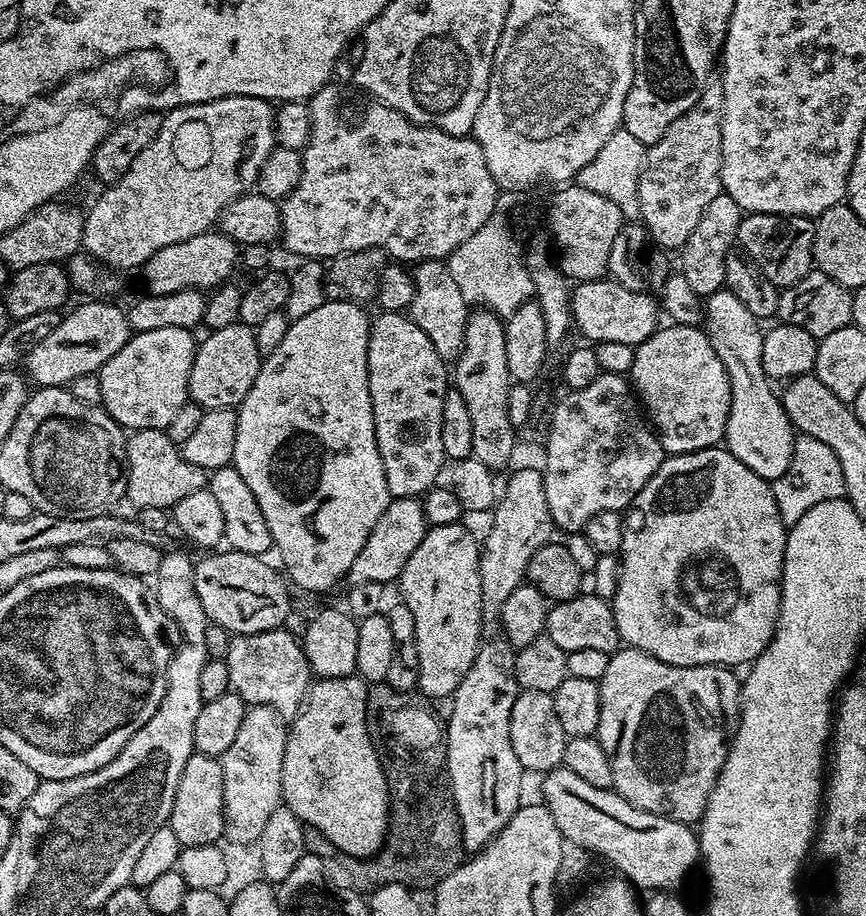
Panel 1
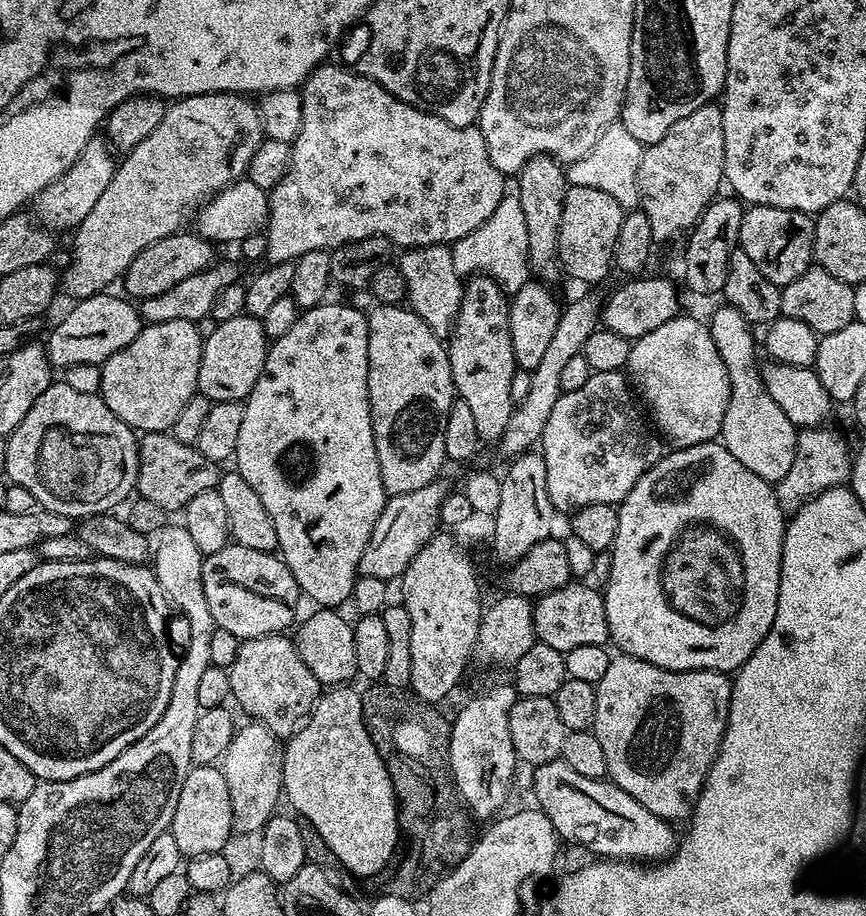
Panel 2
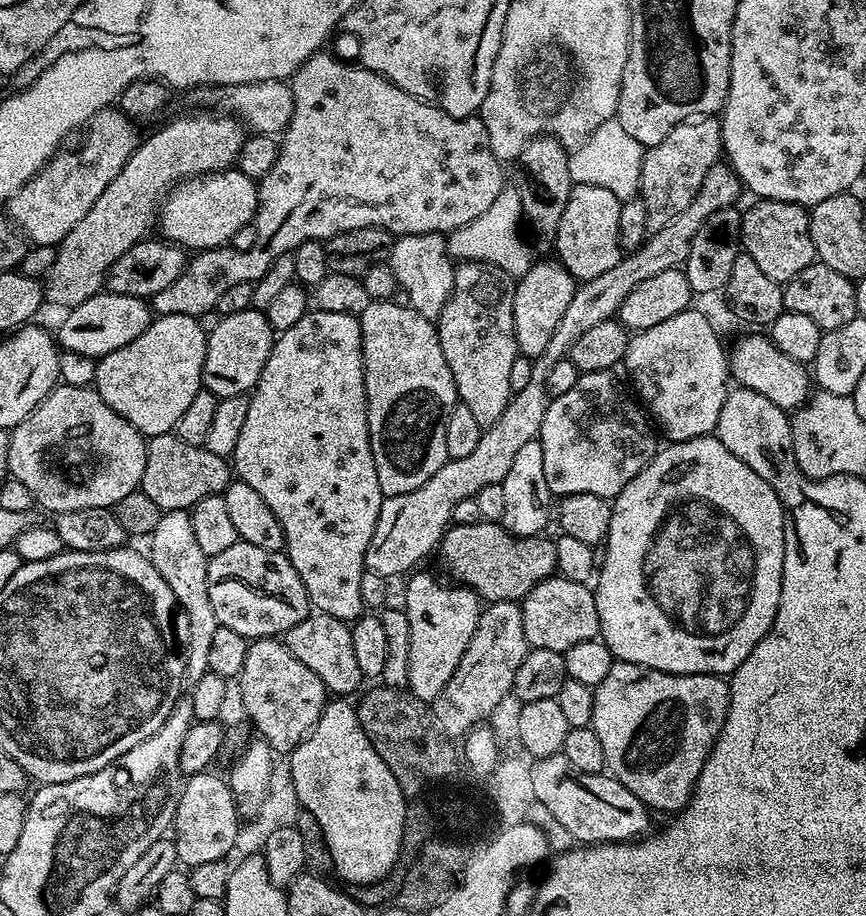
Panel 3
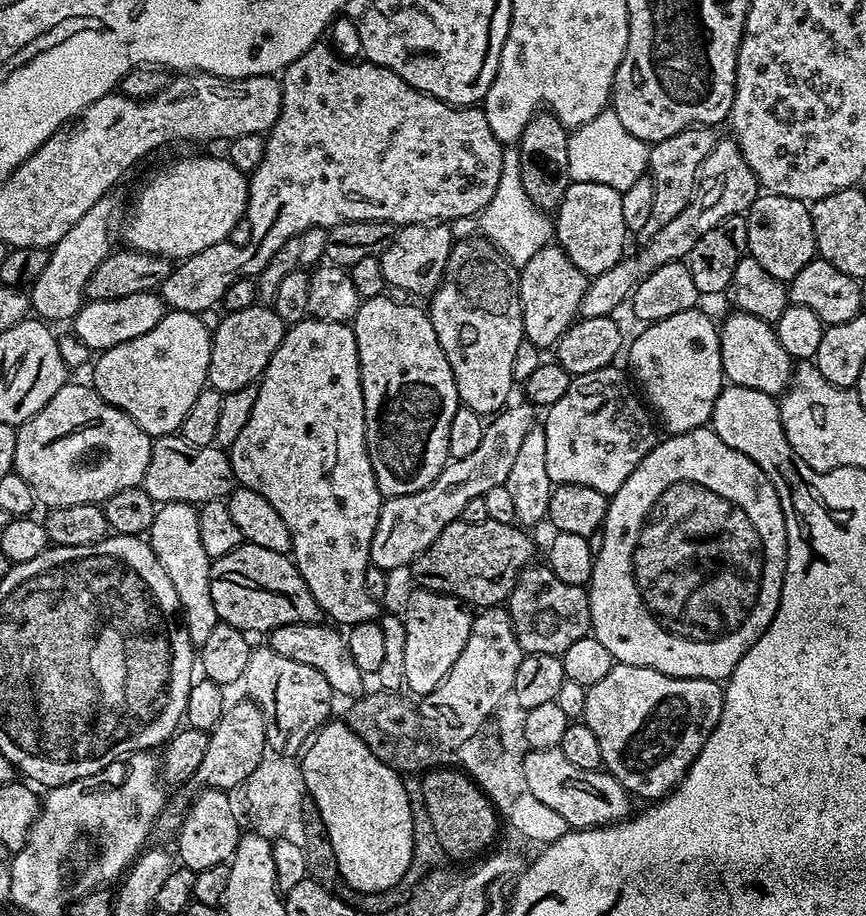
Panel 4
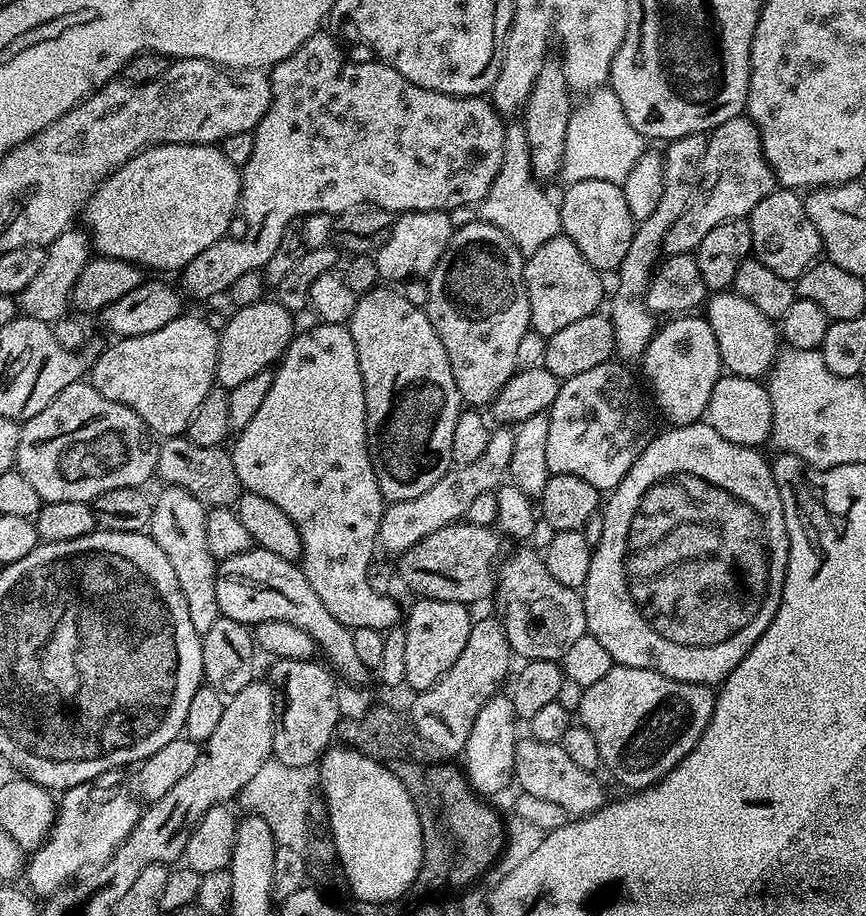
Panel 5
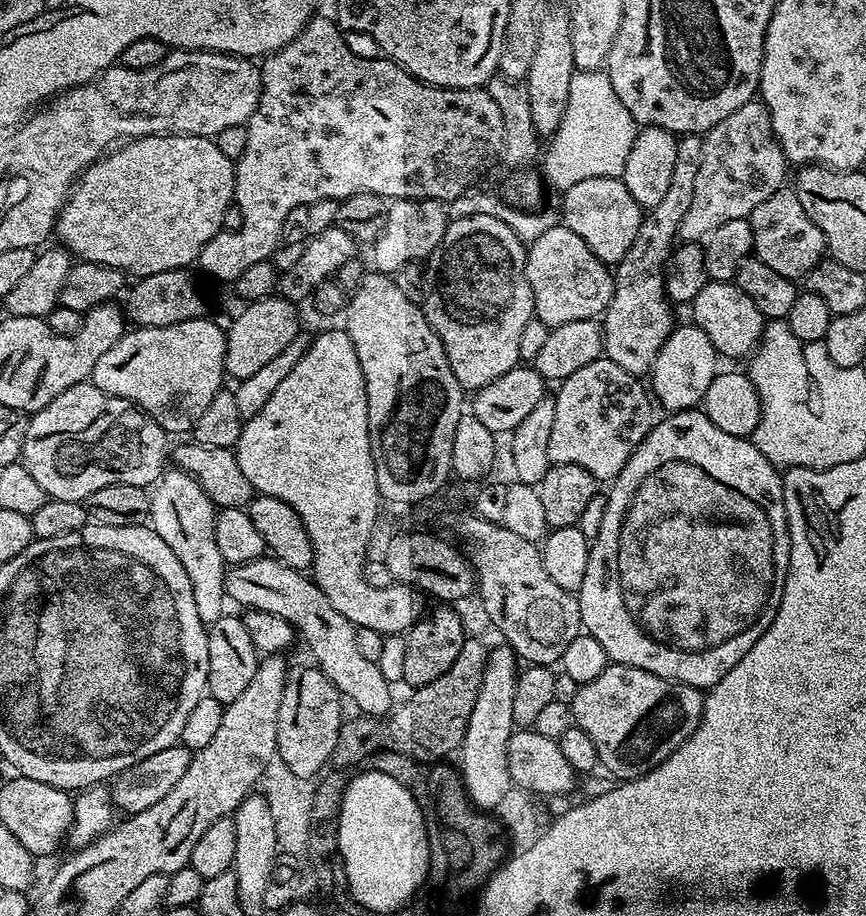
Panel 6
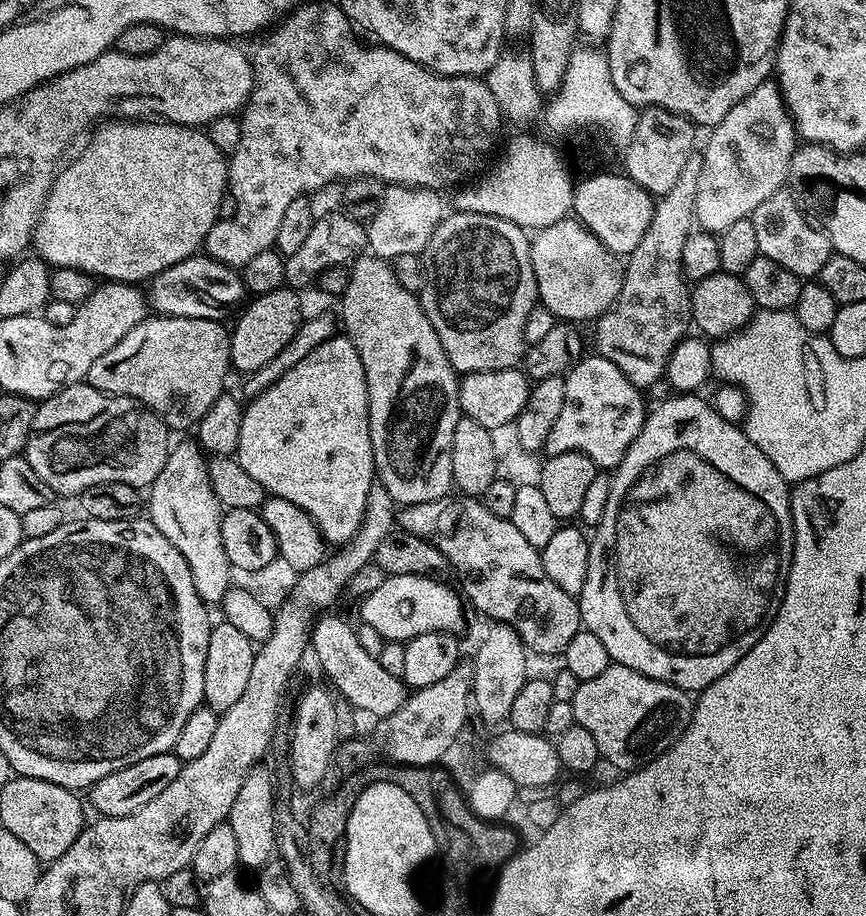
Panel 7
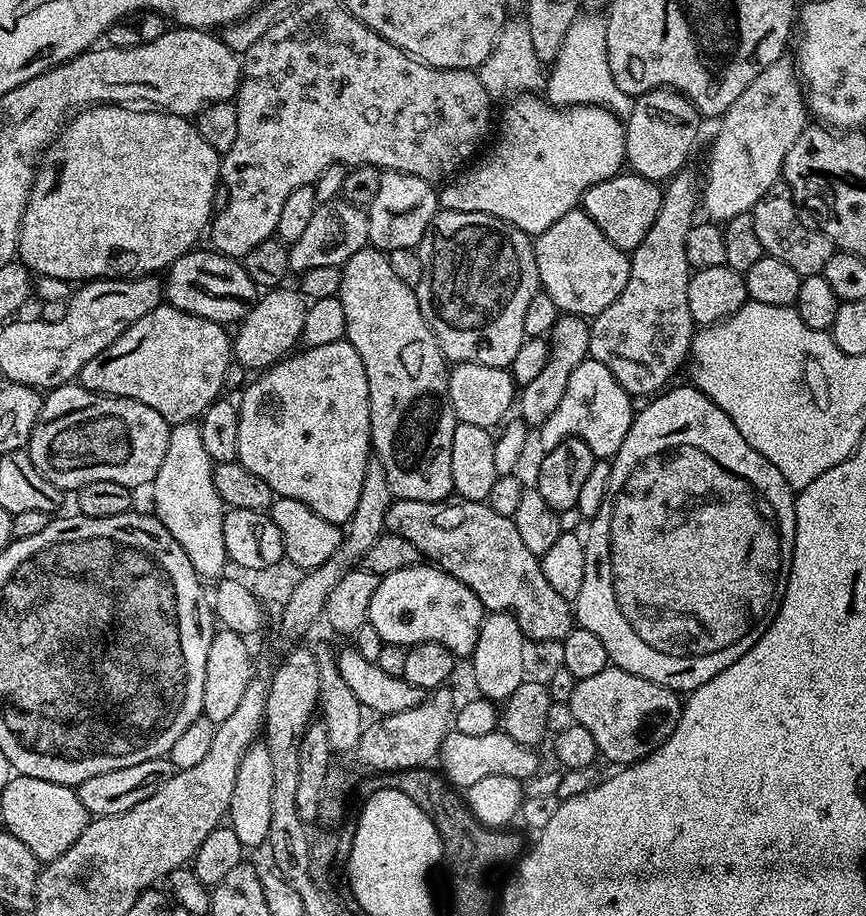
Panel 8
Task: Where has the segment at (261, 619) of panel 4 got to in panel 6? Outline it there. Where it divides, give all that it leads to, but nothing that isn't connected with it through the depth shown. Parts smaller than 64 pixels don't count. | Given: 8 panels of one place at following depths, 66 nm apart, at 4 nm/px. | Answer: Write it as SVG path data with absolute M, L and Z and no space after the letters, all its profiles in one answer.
M261 558L229 567L224 574L224 594L229 601L241 604L241 609L266 610L278 614L296 629L299 639L308 643L308 652L313 656L315 667L319 668L339 690L341 697L356 707L357 713L373 718L384 718L393 711L394 703L388 697L390 686L382 678L382 670L358 651L356 625L330 606L330 598L322 594L316 581L303 571L285 568L275 558Z

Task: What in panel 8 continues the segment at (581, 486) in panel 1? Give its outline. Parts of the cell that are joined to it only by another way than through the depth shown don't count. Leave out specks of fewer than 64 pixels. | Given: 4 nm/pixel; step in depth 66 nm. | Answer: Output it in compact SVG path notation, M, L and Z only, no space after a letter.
M591 358L582 361L570 374L570 382L566 382L566 394L562 394L562 402L554 409L554 414L546 418L544 424L539 425L538 441L546 452L554 450L558 442L576 436L598 458L611 458L622 446L626 434L632 425L634 415L633 397L627 390L602 366L602 362Z

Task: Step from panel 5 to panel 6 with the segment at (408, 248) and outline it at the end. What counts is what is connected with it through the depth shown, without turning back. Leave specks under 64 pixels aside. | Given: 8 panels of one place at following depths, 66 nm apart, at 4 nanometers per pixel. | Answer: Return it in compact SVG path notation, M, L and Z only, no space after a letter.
M392 200L388 205L386 226L382 226L382 234L378 234L370 248L375 271L397 274L415 260L427 261L448 229L450 213L444 208L447 207L438 200Z

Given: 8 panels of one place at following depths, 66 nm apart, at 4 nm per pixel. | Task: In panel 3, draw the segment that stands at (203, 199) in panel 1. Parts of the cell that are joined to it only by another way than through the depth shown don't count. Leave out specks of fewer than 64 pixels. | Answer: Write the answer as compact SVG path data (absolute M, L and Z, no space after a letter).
M195 110L189 116L176 116L169 124L161 126L157 132L145 135L130 154L126 166L118 170L118 178L102 190L98 202L86 210L86 218L66 234L57 247L57 258L54 266L51 266L48 275L42 280L44 285L44 298L49 305L57 304L63 310L77 308L86 298L96 295L105 287L108 271L130 246L134 246L140 240L149 235L148 232L158 220L158 206L163 204L169 192L180 183L181 180L191 180L206 175L207 172L223 172L225 168L235 165L238 154L242 150L242 142L246 135L243 124L234 116L221 114L216 110Z

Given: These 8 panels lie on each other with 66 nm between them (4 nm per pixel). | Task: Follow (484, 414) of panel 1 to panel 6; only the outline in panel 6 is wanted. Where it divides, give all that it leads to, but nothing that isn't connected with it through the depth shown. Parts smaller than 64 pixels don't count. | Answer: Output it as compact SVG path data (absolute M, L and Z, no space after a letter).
M476 212L473 216L460 216L457 220L456 217L449 219L446 234L442 234L442 242L438 242L435 250L428 255L426 267L428 267L428 280L432 283L432 289L425 294L424 300L422 299L424 317L426 322L430 322L434 334L438 334L438 338L446 350L450 370L454 370L454 378L458 378L461 389L475 390L486 386L490 382L494 382L494 378L502 378L502 374L506 374L521 363L518 341L522 338L522 330L526 327L526 322L534 319L534 294L530 290L530 282L526 278L527 257L526 245L516 237L514 230L510 230L510 226L506 226L506 222L501 217L495 214L487 216L484 212Z

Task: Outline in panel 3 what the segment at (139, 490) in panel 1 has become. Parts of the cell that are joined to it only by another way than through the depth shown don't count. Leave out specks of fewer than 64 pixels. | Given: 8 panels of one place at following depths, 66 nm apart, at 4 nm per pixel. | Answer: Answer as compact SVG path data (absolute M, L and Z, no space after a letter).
M156 434L147 441L146 470L142 470L139 489L160 508L161 513L191 510L202 498L219 496L234 479L225 457L210 454L199 444L182 442L174 434Z

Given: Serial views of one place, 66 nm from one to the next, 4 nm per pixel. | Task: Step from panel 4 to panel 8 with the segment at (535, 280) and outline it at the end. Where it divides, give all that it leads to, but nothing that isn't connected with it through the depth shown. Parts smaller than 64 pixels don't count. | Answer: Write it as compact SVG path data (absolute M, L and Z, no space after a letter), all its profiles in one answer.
M583 210L562 214L562 218L554 222L554 226L550 226L535 237L534 247L540 288L552 299L554 306L561 313L570 316L591 318L606 310L606 306L610 306L610 302L614 302L614 298L622 294L622 289L626 287L626 278L630 278L629 253L623 248L614 246L614 242L610 242L610 238L606 238L606 234L598 230L598 222L594 222L594 218L590 218Z

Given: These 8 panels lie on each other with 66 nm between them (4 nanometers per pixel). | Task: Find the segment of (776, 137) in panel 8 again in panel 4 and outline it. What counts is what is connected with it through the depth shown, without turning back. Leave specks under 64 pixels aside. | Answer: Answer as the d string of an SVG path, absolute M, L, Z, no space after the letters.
M717 139L714 150L706 154L706 162L702 162L700 172L696 176L696 189L691 202L672 219L658 234L647 237L637 252L629 251L610 270L591 277L588 289L580 303L580 316L583 318L598 318L599 316L612 316L620 303L627 301L632 292L640 285L658 266L666 266L666 262L687 261L688 252L694 250L694 242L706 234L706 230L718 226L731 216L747 213L748 207L756 201L758 185L754 170L742 158L742 150L736 145L735 139Z

